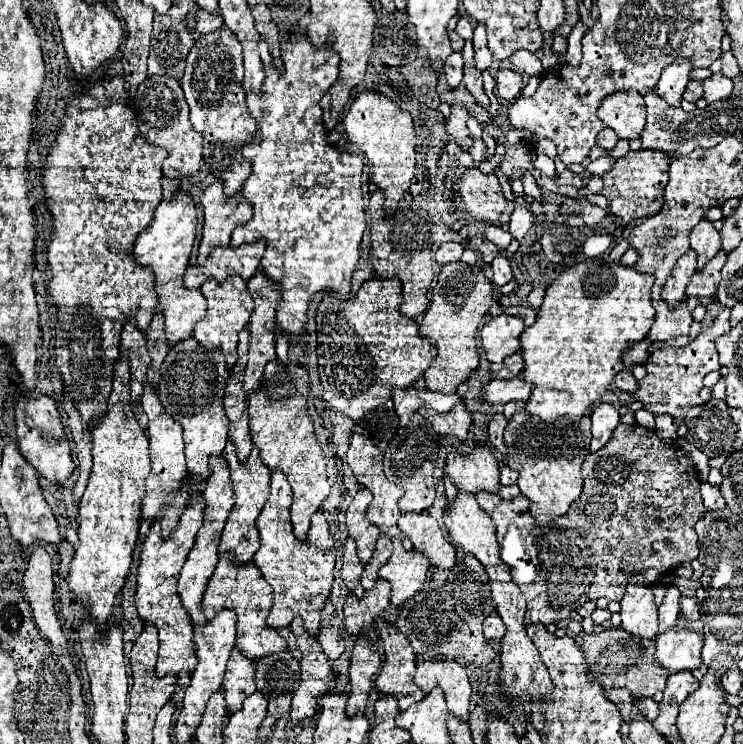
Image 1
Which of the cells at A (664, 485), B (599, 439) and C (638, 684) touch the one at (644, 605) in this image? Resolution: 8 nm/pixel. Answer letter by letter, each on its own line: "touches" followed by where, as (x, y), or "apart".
A: touches (629, 582)
B: apart
C: touches (636, 636)

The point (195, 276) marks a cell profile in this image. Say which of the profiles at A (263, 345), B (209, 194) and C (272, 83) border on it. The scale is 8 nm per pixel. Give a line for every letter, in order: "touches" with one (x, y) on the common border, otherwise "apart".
A: touches (252, 275)
B: touches (210, 253)
C: touches (253, 242)

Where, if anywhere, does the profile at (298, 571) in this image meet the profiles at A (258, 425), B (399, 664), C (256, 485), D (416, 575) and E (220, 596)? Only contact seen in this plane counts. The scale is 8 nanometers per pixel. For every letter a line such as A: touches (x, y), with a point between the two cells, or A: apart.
A: touches (290, 505)
B: apart
C: touches (259, 514)
D: apart
E: touches (272, 596)

